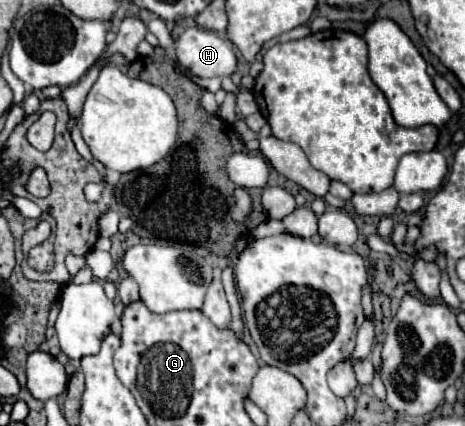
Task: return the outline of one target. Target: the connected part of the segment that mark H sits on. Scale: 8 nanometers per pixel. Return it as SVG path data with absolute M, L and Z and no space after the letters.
M199 26L187 28L177 38L177 58L195 76L231 76L237 68L235 52L229 42L215 32L207 32Z

